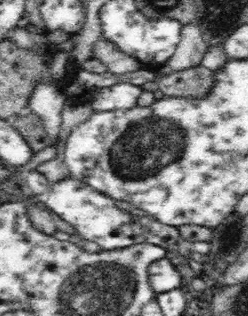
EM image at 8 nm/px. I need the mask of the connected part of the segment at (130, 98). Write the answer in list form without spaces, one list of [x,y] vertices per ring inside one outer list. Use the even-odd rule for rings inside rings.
[[[118,83],[111,87],[98,88],[89,101],[92,109],[96,112],[130,110],[137,106],[137,101],[143,90],[140,86],[130,83]]]

